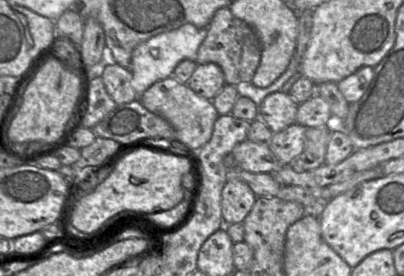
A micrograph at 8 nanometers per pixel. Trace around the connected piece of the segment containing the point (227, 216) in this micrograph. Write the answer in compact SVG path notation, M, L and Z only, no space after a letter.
M229 178L222 190L224 224L242 223L256 199L256 194L245 182L239 178Z

